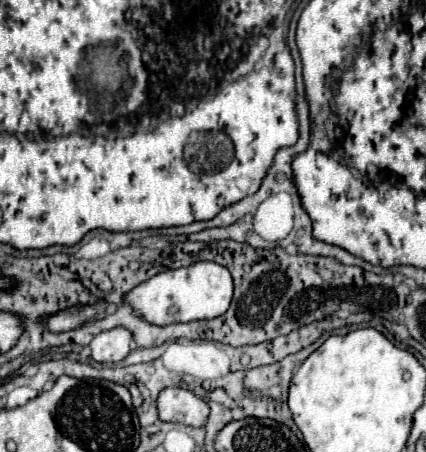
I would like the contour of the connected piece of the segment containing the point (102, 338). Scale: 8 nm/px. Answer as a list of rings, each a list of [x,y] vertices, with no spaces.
[[[114,328],[108,332],[100,332],[90,342],[90,358],[100,364],[122,362],[132,352],[132,334],[126,328]]]

